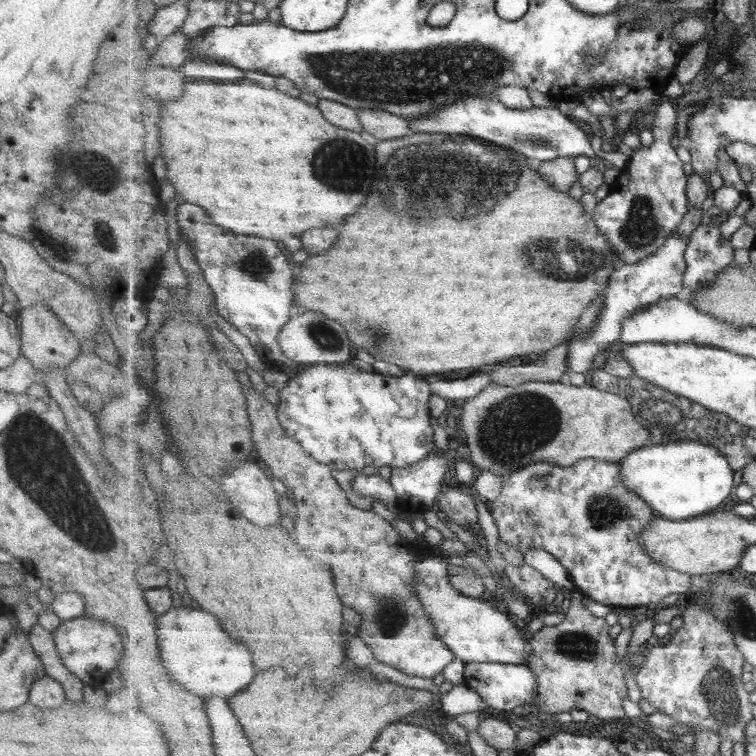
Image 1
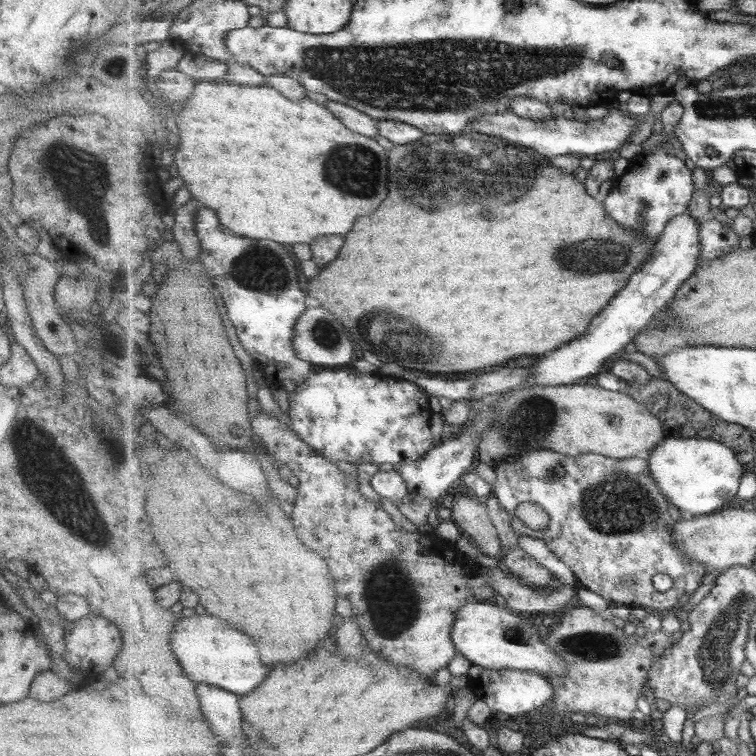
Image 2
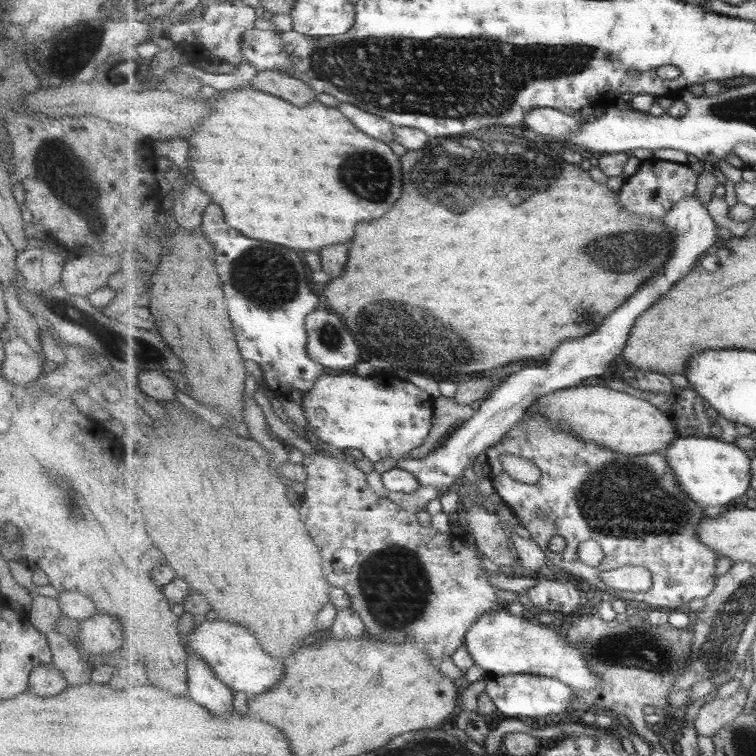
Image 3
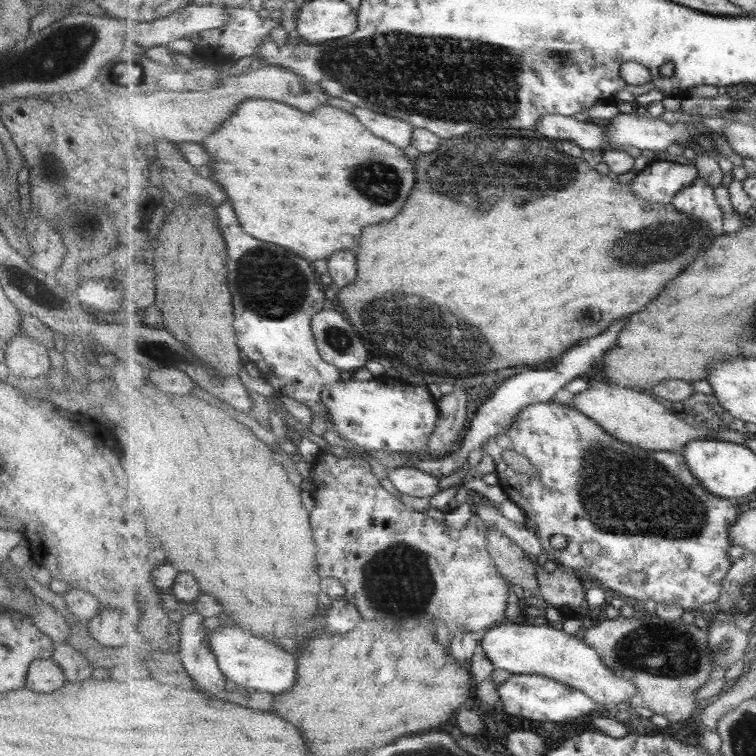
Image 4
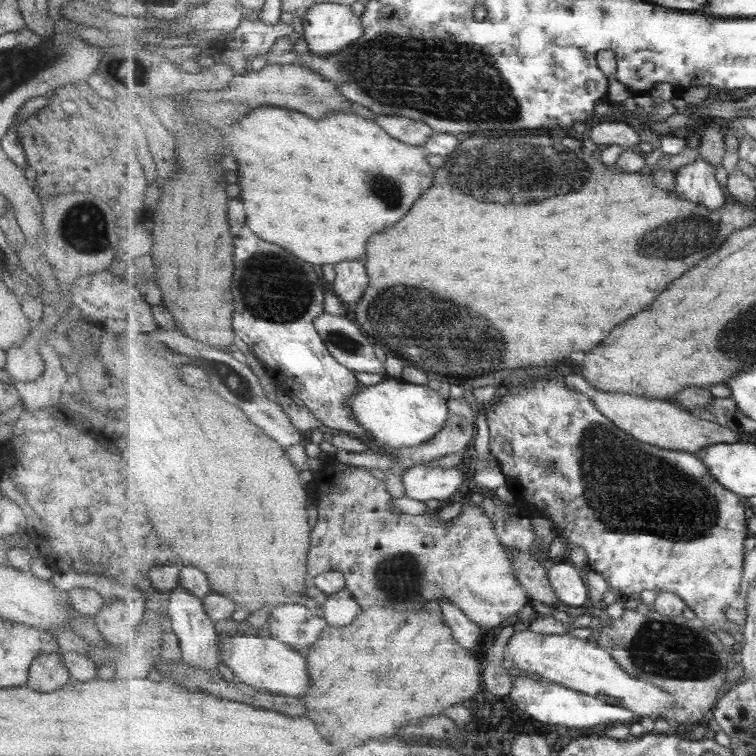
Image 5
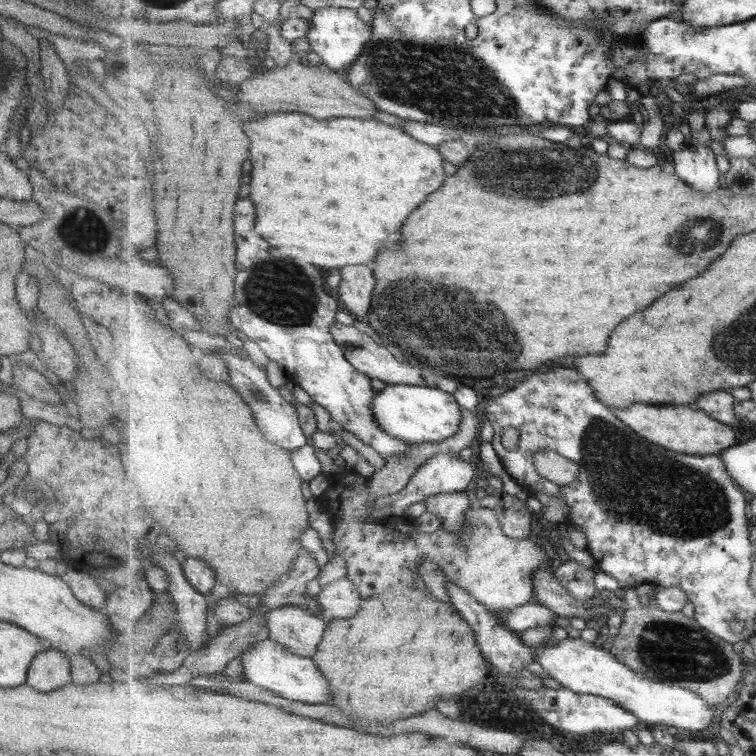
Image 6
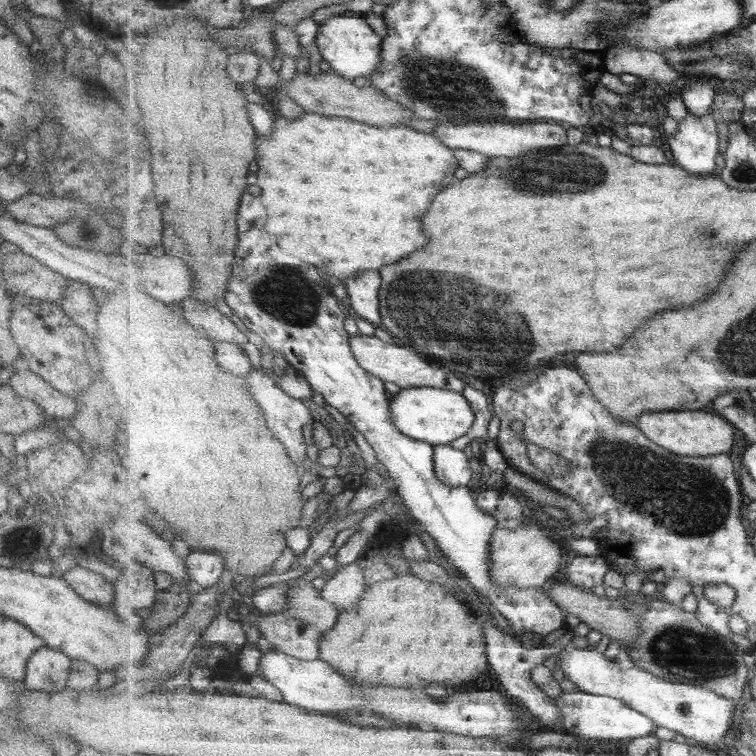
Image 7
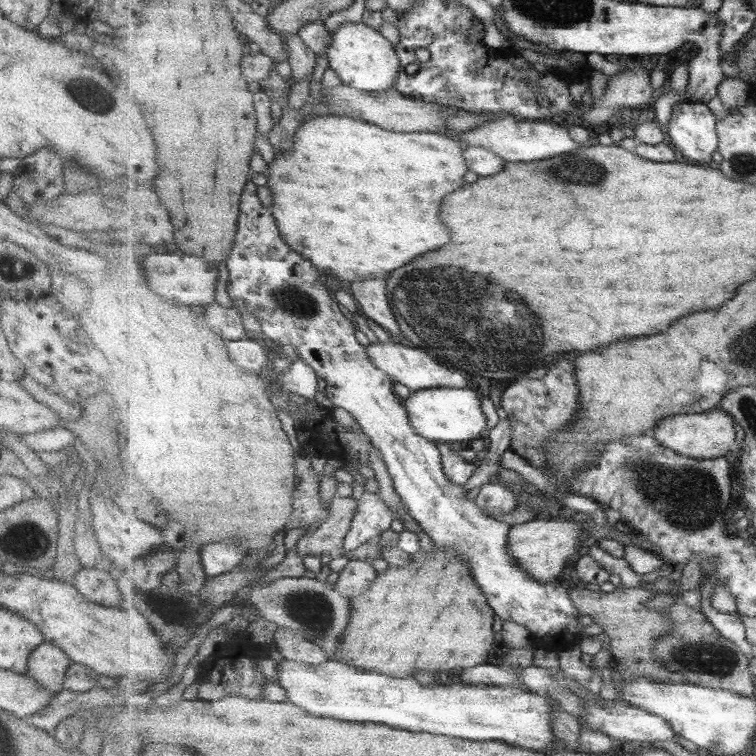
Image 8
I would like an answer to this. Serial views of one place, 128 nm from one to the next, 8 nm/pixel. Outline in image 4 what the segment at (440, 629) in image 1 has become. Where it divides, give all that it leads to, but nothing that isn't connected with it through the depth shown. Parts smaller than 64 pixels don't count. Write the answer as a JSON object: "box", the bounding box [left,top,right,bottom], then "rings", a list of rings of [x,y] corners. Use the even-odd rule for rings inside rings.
{"box":[479,620,637,707],"rings":[[[517,620],[499,624],[479,638],[485,656],[494,668],[502,668],[515,675],[541,675],[571,688],[585,692],[596,703],[610,707],[626,705],[637,692],[637,685],[623,677],[604,663],[600,652],[581,636],[569,636],[563,629],[556,630],[551,624],[521,624]]]}

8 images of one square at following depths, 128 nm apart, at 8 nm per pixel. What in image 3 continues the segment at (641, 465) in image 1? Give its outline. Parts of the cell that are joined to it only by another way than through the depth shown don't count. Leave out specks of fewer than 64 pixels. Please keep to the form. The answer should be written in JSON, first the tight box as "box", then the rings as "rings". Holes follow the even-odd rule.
{"box":[667,438,751,517],"rings":[[[679,438],[669,448],[667,460],[675,471],[681,491],[689,499],[705,508],[706,516],[717,517],[719,511],[732,506],[735,498],[741,498],[751,488],[751,455],[739,445],[715,438]]]}

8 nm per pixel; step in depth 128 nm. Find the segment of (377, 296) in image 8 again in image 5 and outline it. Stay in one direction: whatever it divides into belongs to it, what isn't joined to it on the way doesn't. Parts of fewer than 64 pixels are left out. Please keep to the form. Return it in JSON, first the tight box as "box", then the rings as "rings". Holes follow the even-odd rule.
{"box":[333,260,369,307],"rings":[[[347,260],[334,265],[336,277],[333,280],[333,290],[336,297],[344,304],[357,307],[359,298],[363,298],[365,288],[369,286],[369,274],[365,262]]]}

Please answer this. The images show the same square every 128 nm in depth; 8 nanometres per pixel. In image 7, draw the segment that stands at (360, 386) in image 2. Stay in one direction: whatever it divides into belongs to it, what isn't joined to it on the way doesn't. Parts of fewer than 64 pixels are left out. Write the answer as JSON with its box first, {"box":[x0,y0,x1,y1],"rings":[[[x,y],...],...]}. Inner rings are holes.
{"box":[391,388,475,447],"rings":[[[401,388],[401,392],[392,399],[391,412],[393,423],[406,436],[419,440],[433,447],[450,445],[453,440],[465,436],[475,424],[475,412],[469,400],[461,392],[442,388]]]}

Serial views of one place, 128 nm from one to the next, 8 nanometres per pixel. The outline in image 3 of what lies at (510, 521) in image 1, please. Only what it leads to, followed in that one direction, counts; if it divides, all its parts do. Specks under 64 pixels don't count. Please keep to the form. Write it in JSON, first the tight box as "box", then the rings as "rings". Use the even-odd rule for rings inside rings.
{"box":[486,415,717,610],"rings":[[[527,415],[522,421],[519,421],[518,424],[512,429],[504,438],[502,443],[497,444],[496,446],[489,447],[486,451],[488,454],[489,464],[491,465],[491,472],[493,476],[491,478],[491,483],[495,489],[495,492],[500,496],[502,502],[508,506],[512,514],[515,515],[521,524],[525,526],[528,532],[531,534],[531,537],[539,543],[539,546],[545,551],[545,554],[548,556],[551,567],[561,570],[566,574],[570,574],[573,579],[583,580],[587,582],[591,588],[595,590],[603,590],[608,592],[614,598],[619,599],[631,599],[638,602],[645,602],[649,605],[650,608],[661,608],[664,610],[685,610],[686,605],[695,600],[695,598],[704,598],[706,599],[711,592],[715,590],[717,586],[717,552],[713,551],[711,547],[707,547],[707,544],[703,543],[699,537],[697,537],[697,528],[699,524],[705,519],[705,508],[701,507],[701,504],[693,499],[689,499],[685,492],[681,491],[681,487],[675,484],[675,471],[673,467],[669,466],[667,462],[667,457],[661,456],[661,454],[651,454],[651,456],[627,456],[627,454],[619,454],[617,451],[613,450],[603,450],[603,447],[599,444],[588,444],[584,440],[580,440],[577,436],[574,436],[572,432],[564,432],[564,430],[558,430],[551,419],[547,419],[543,415]],[[503,454],[514,454],[521,457],[525,457],[534,462],[534,464],[540,469],[541,477],[536,484],[525,484],[523,482],[518,482],[513,480],[511,476],[507,475],[507,472],[503,470],[503,464],[501,464],[501,456]],[[555,534],[560,535],[565,540],[565,549],[560,553],[554,553],[549,550],[549,540],[555,536]],[[593,539],[597,540],[601,546],[603,546],[603,552],[605,553],[605,558],[603,558],[603,564],[598,566],[598,568],[593,568],[593,566],[586,565],[579,558],[579,544],[581,542]],[[622,566],[642,566],[647,568],[652,573],[653,578],[653,587],[649,592],[625,592],[622,590],[614,590],[610,586],[607,586],[603,580],[601,580],[601,572],[608,572],[609,570],[616,570],[617,568],[622,568]]]}

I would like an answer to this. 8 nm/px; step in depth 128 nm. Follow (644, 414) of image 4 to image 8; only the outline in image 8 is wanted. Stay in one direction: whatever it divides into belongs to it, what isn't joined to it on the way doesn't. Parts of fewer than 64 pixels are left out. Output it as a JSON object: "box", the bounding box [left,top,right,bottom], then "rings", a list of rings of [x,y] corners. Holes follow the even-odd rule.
{"box":[653,409,737,459],"rings":[[[720,409],[705,411],[701,414],[682,414],[667,416],[653,432],[660,444],[672,448],[683,456],[694,459],[717,459],[721,456],[729,457],[729,452],[737,449],[737,432],[735,432],[736,420],[728,412]]]}

